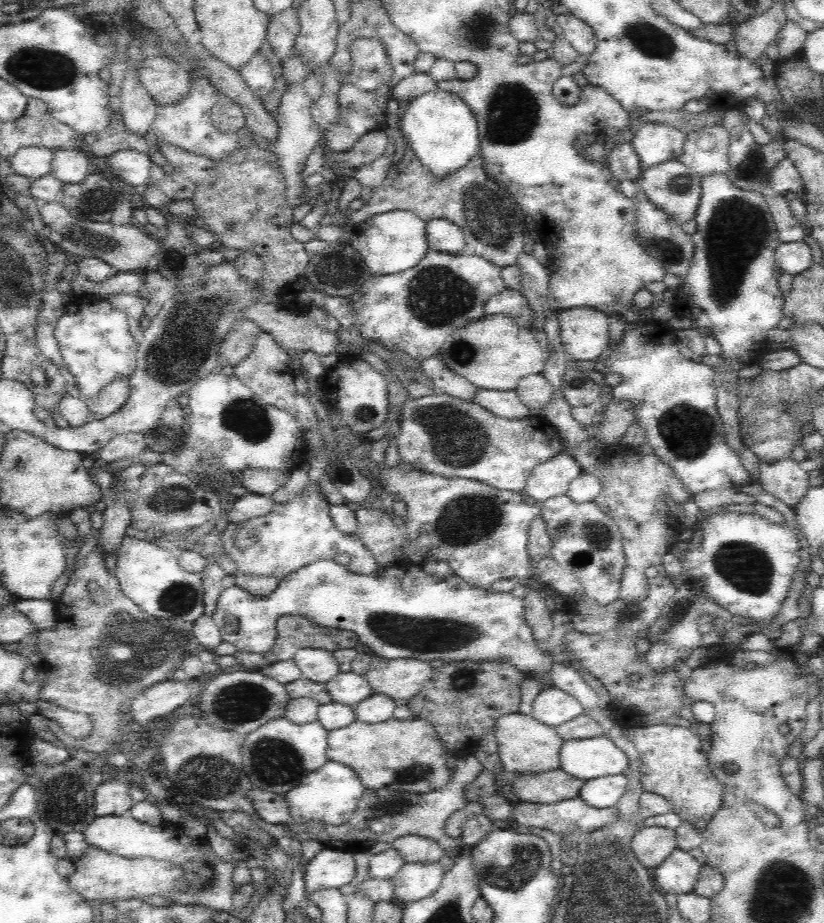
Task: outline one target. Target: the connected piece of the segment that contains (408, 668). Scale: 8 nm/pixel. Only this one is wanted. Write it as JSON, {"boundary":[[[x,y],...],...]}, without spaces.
{"boundary":[[[371,654],[370,666],[364,676],[373,693],[384,694],[392,700],[410,700],[416,696],[424,683],[431,679],[433,668],[424,660],[412,660],[409,658],[385,659]]]}

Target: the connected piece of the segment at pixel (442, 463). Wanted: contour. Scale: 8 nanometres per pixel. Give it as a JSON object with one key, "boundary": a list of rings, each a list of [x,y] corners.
{"boundary":[[[446,394],[409,398],[403,405],[400,428],[395,438],[402,463],[411,464],[414,469],[448,478],[478,480],[499,490],[518,493],[525,490],[530,472],[536,465],[566,452],[564,442],[544,414],[530,414],[510,420],[496,416],[474,400],[462,400]]]}

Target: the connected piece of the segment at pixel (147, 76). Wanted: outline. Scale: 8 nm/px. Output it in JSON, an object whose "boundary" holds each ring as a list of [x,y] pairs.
{"boundary":[[[169,56],[146,58],[138,76],[158,107],[180,102],[191,89],[188,68]]]}

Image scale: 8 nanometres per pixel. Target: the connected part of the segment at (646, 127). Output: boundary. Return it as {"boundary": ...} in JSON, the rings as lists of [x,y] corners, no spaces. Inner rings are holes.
{"boundary":[[[645,123],[635,131],[631,142],[644,168],[676,160],[682,154],[687,134],[660,123]]]}

